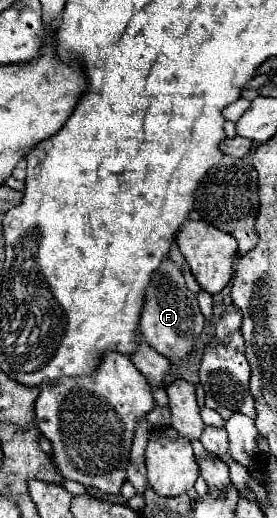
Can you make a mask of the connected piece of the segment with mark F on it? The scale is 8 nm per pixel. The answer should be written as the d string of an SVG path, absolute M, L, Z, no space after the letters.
M166 259L160 265L160 269L154 271L152 283L146 289L146 303L140 317L140 333L144 335L146 343L150 343L152 349L168 357L172 363L178 363L190 357L202 329L204 329L204 315L200 313L196 295L188 291L182 271L170 259Z

